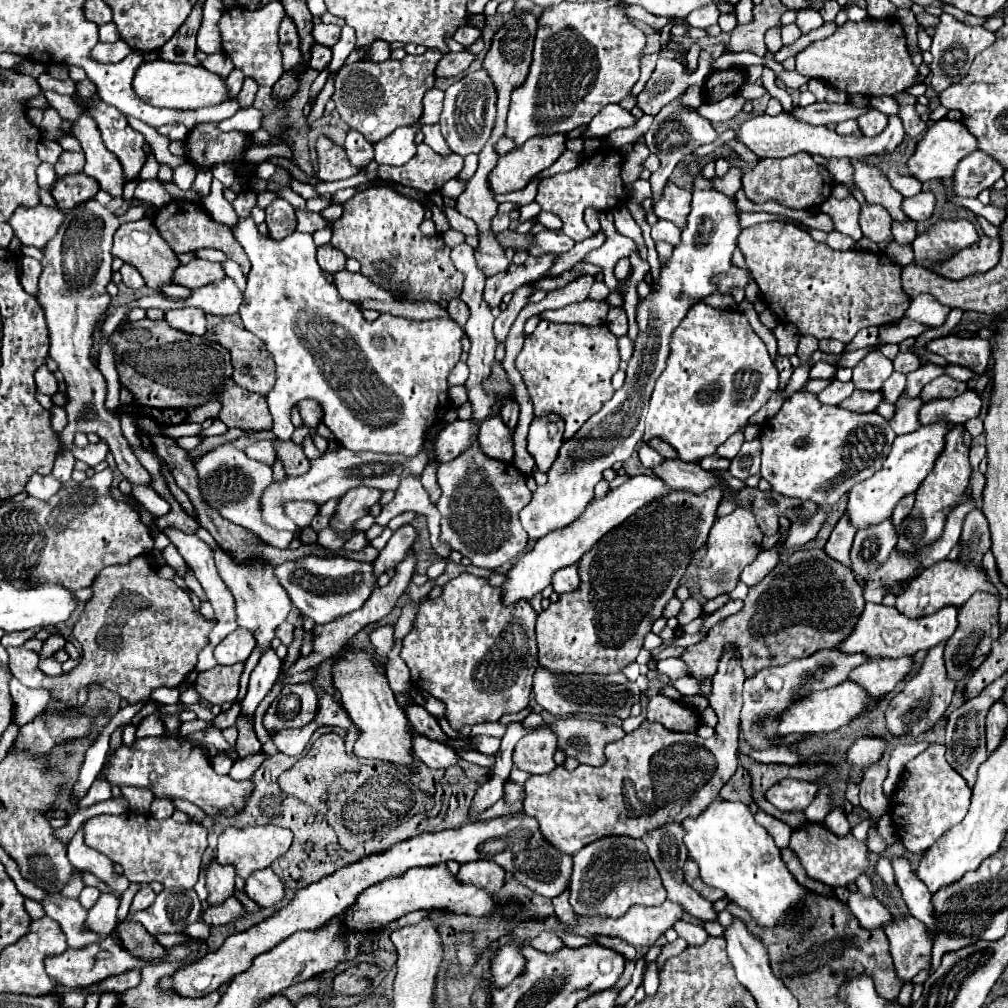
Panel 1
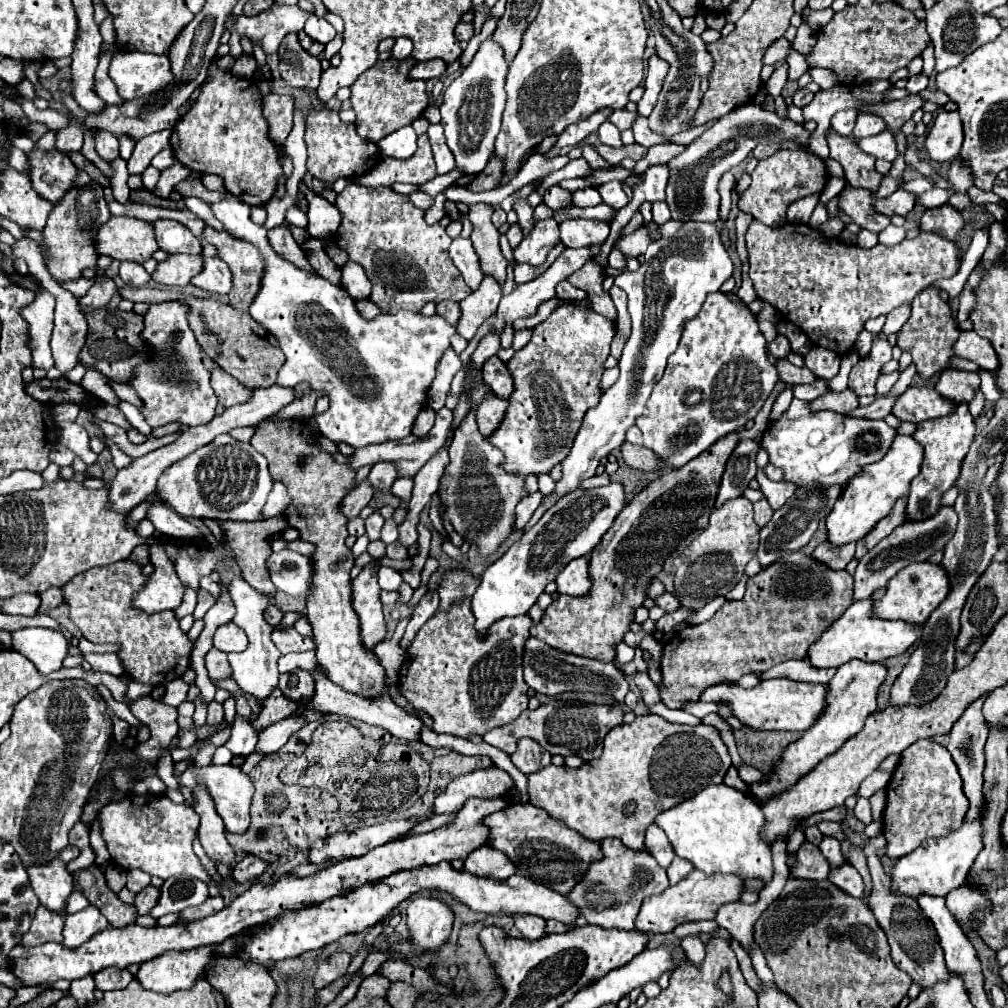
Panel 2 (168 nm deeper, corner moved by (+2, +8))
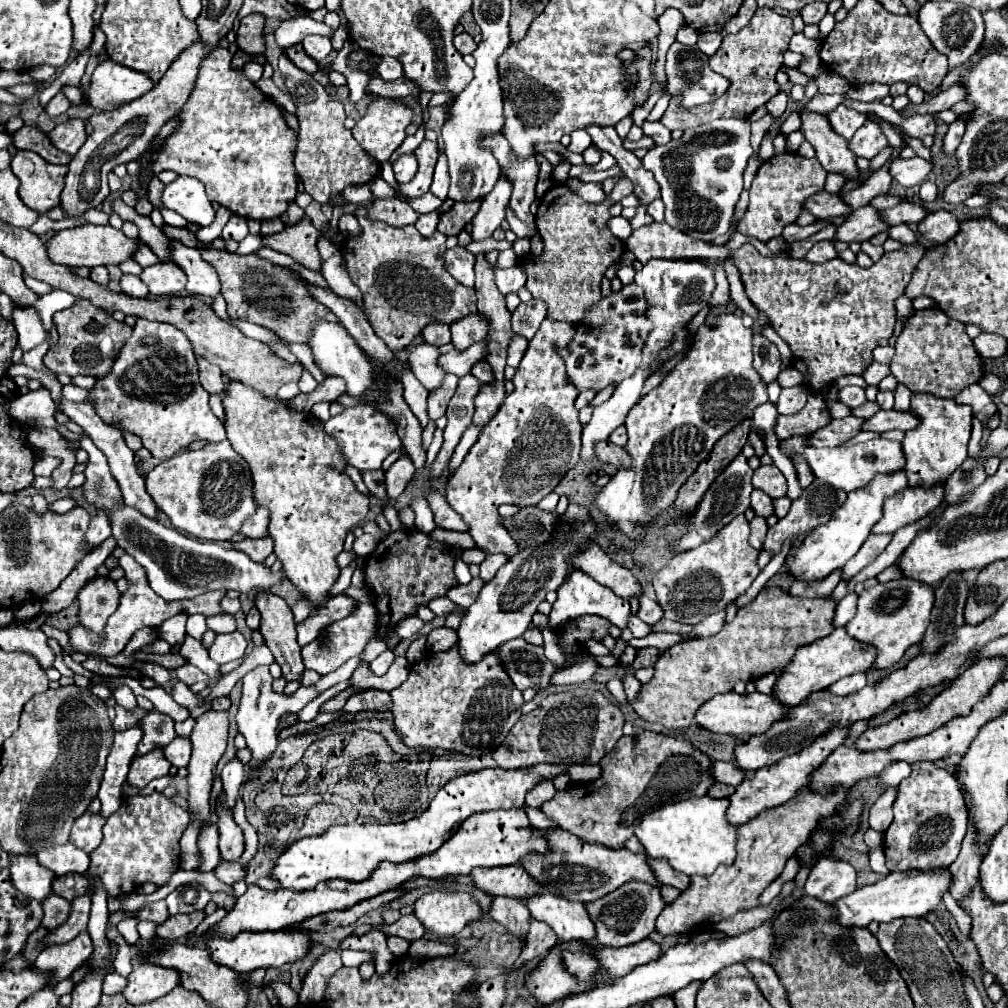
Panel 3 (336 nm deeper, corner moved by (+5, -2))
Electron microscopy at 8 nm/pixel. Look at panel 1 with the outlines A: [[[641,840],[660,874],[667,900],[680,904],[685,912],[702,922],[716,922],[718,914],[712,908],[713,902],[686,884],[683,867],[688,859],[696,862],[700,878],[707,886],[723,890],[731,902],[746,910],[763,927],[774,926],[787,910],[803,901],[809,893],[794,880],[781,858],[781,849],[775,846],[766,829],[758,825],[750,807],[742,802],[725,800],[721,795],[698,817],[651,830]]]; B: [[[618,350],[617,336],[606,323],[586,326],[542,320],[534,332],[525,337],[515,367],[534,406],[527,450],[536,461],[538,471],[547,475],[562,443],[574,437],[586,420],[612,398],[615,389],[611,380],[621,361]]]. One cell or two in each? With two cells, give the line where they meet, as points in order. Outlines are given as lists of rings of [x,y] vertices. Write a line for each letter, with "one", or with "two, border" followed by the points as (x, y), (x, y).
A: two, border (681, 824), (682, 841), (688, 858)
B: two, border (534, 417), (549, 413), (556, 414), (564, 425), (562, 434), (564, 440)

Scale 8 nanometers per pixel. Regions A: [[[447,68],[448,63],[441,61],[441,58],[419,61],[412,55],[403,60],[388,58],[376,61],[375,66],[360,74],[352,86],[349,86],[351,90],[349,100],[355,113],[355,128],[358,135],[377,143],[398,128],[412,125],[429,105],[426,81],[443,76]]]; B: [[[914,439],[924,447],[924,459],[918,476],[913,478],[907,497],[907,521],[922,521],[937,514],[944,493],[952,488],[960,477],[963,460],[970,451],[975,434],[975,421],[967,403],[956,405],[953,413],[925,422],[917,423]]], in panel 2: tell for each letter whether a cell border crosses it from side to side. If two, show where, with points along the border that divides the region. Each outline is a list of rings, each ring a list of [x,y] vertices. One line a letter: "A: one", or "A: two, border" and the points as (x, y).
A: two, border (419, 61), (408, 71), (408, 75), (425, 81)
B: one

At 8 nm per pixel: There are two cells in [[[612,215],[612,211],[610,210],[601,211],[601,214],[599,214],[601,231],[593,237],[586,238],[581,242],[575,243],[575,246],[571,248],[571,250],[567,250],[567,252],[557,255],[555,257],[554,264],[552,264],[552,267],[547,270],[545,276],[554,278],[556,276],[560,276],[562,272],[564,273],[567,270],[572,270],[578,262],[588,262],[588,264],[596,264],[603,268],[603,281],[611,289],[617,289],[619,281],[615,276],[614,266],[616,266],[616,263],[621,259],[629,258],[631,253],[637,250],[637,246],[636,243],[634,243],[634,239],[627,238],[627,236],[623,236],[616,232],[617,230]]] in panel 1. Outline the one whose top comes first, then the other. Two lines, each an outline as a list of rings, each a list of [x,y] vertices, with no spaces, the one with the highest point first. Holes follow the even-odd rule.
[[[601,211],[599,221],[601,224],[600,233],[605,237],[602,246],[588,252],[581,260],[588,264],[596,264],[603,268],[604,282],[611,289],[617,289],[619,281],[615,276],[614,266],[621,259],[629,258],[631,253],[637,250],[634,239],[627,238],[616,232],[612,211]]]
[[[599,232],[593,237],[575,243],[575,246],[571,248],[571,250],[567,250],[567,252],[555,257],[554,264],[547,270],[545,276],[554,278],[560,276],[562,272],[572,270],[578,262],[581,262],[588,252],[602,246],[604,239],[603,234]]]

